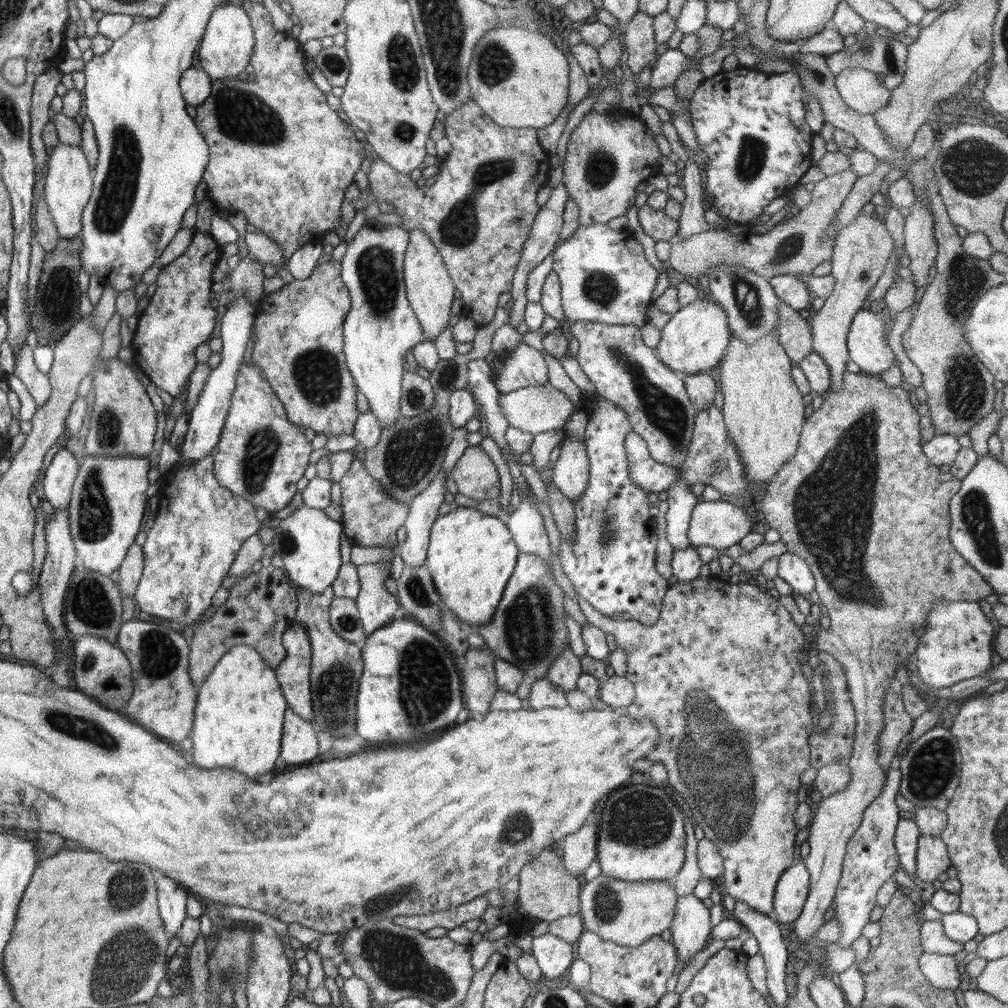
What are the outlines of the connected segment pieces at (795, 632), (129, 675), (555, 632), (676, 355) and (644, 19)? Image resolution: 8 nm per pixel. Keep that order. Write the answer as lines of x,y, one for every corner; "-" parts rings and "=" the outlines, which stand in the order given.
717,576
696,577
690,582
678,581
670,585
666,591
661,613
656,624
646,626
636,620
624,620
613,618
598,612
588,601
585,601
578,593
574,600
579,604
583,615
588,623
600,628
604,634
611,634
626,652
626,673
624,677
634,685
634,703
626,708
629,715
644,719
652,719
659,732
659,742
655,744
655,749
648,756
650,762
662,762
668,768
668,780
676,792
682,794
686,804
690,806
690,812
694,814
694,822
704,831
704,838
711,840
718,848
720,856
723,858
724,886
726,892
736,901
745,902
752,909
772,917
773,900
775,888
780,875
794,864
794,839
798,831
794,822
794,813
798,803
798,788
800,788
800,775
810,767
811,748
809,736
816,726
816,720
811,713
810,706
812,695
808,681
801,672
801,664
798,659
800,653
807,652
803,632
796,626
792,615
786,607
778,600
774,599
768,590
758,584
737,583
721,581
=
80,635
74,641
70,674
76,678
78,691
88,697
98,697
100,706
112,711
116,711
116,704
126,708
134,688
132,668
124,652
101,637
=
520,552
502,602
494,611
490,622
479,626
480,636
495,658
500,658
523,671
526,678
540,680
547,678
552,662
564,654
570,638
565,624
563,607
564,592
554,580
552,565
535,554
=
701,294
690,305
680,307
661,331
661,339
655,348
657,357
670,369
682,374
708,372
725,358
731,332
725,310
711,298
=
638,11
624,26
625,67
633,74
640,74
644,68
653,68
657,63
653,17

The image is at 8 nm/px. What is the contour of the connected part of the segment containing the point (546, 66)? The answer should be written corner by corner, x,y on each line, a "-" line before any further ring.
535,26
490,30
476,46
468,69
471,98
498,125
544,128
552,124
569,99
567,56

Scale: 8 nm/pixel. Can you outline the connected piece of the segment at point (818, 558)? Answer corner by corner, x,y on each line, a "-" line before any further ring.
862,372
859,375
847,374
843,377
843,388
837,390
837,392
830,391
830,393
826,393
826,397
824,397
820,408
805,419
803,427
801,428
797,451
791,460
784,464
779,472
775,474
775,477
767,484
767,488
764,489
764,493
759,496
762,502
762,512
764,512
766,522
770,524
770,528
779,532
781,536
780,539
785,542
787,552
797,554
800,558
803,558
812,571
813,577
815,578
815,601
826,606
828,616
831,620
828,634
824,634
822,640
818,638
818,646
816,646
816,649
832,655
832,657
842,665
847,684
849,685
850,697
856,717
853,751
851,760
847,765
848,770
850,770
849,785
846,786
844,790
831,794
815,805
813,818
809,825
809,838
805,844
806,848
802,861
810,875
809,893
800,917
793,923
794,934
796,934
802,942
812,938
814,933
817,932
825,922
824,915
833,903
837,884
841,879
847,842
860,826
866,808
880,796
884,788
887,776
884,776
884,770
882,770
880,764
878,764
880,751
877,745
877,742
879,742
877,736
879,736
884,728
882,699
884,699
884,693
886,693
888,689
891,689
890,683
892,677
895,676
896,667
900,665
912,667
908,663
908,659
914,656
916,647
918,647
918,643
920,643
920,637
918,637
916,633
918,629
923,628
925,622
927,622
928,615
931,613
931,608
933,608
935,600
943,598
943,600
975,602
985,599
994,592
988,582
982,578
982,575
975,568
972,568
972,566
966,562
966,559
952,546
951,540
949,539
951,525
949,500
958,492
961,487
961,480
952,476
950,473
942,473
939,467
933,465
924,454
923,446
920,443
922,440
919,427
921,415
914,409
908,396
909,392
902,389
901,386
889,386
880,377
868,376
868,374
863,374

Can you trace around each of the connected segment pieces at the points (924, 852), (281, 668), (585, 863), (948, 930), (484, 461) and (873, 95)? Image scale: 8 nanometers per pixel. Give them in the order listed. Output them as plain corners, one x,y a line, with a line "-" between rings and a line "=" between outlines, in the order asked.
921,834
917,842
917,871
915,875
924,881
934,881
951,866
947,846
938,836
=
292,622
282,636
282,643
286,656
276,666
276,678
288,708
291,708
300,718
312,722
311,682
309,679
312,650
304,624
=
586,822
574,834
564,837
561,843
563,863
566,872
575,874
578,878
584,876
584,871
597,858
598,830
594,822
=
927,904
921,910
921,914
926,921
939,920
942,923
946,936
956,942
968,942
968,940
972,940
979,932
977,920
959,911
942,914
=
479,444
469,446
449,472
460,494
474,500
490,500
501,494
496,465
=
845,68
835,77
835,85
843,101
860,114
874,114
876,110
884,108
891,97
891,90
885,87
883,79
875,72
870,72
865,68

